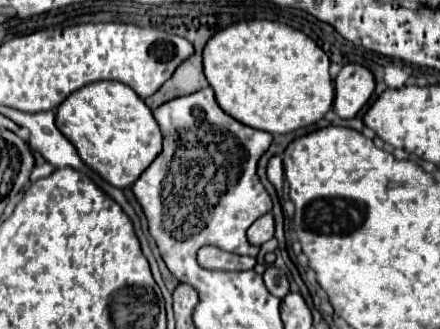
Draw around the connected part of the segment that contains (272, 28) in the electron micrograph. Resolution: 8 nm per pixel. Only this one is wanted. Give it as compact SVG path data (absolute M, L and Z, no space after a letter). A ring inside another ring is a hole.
M244 20L219 30L203 48L203 68L221 110L235 120L269 134L287 134L311 126L333 106L335 90L329 76L327 54L309 36L278 21Z

